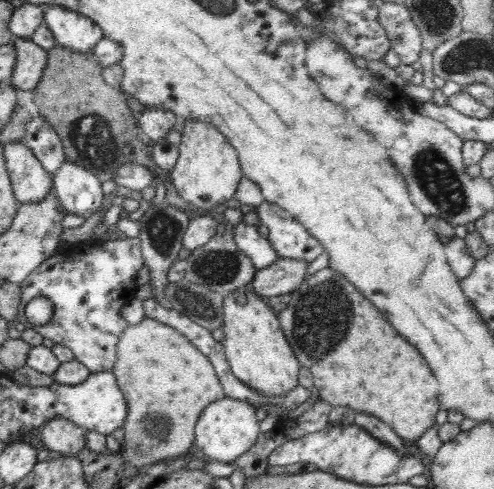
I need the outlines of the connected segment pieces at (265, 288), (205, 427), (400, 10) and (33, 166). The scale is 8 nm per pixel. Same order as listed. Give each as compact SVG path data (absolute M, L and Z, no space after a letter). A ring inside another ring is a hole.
M279 257L276 263L258 269L250 286L264 298L290 294L300 288L309 266L307 260Z
M224 397L211 402L200 414L195 424L195 445L202 450L205 457L210 457L213 463L234 461L244 454L261 433L259 421L255 415L256 409L248 402L230 397Z
M379 3L379 23L384 27L391 48L404 64L414 64L422 52L422 37L404 4Z
M21 141L2 144L6 170L11 180L14 196L19 204L38 203L46 198L53 188L52 174L46 172L40 161L34 156L30 147L24 146Z

